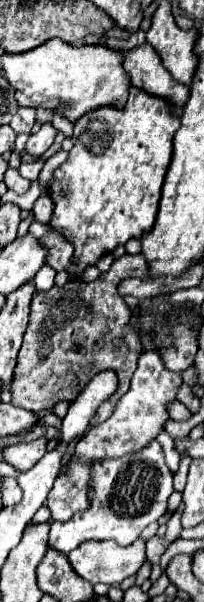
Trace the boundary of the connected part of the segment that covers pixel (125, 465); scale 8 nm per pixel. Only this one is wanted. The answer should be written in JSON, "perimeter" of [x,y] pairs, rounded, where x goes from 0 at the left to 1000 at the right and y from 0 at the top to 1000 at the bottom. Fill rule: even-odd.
{"perimeter":[[[765,733],[657,756],[471,769],[441,819],[451,849],[373,852],[324,869],[255,865],[235,905],[314,922],[333,922],[412,899],[559,895],[588,905],[647,905],[686,892],[706,875],[775,865],[814,852],[814,832],[833,819],[843,819],[843,786],[814,776],[784,736]],[[520,769],[539,769],[529,779]]]}

